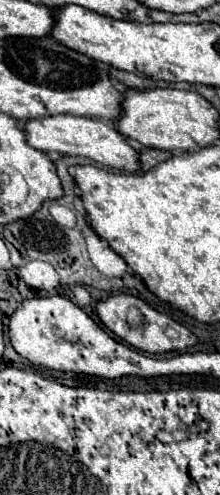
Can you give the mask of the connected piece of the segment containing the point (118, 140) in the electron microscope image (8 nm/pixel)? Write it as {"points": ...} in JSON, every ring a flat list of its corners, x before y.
{"points":[[46,116,46,118,32,118,22,124,26,132,26,142,36,150,56,152,56,154,70,154,70,156,86,156,94,162,100,162,110,168,118,170,138,170,138,150,134,150,120,132,114,132,106,120,100,118,84,118,84,116]]}

